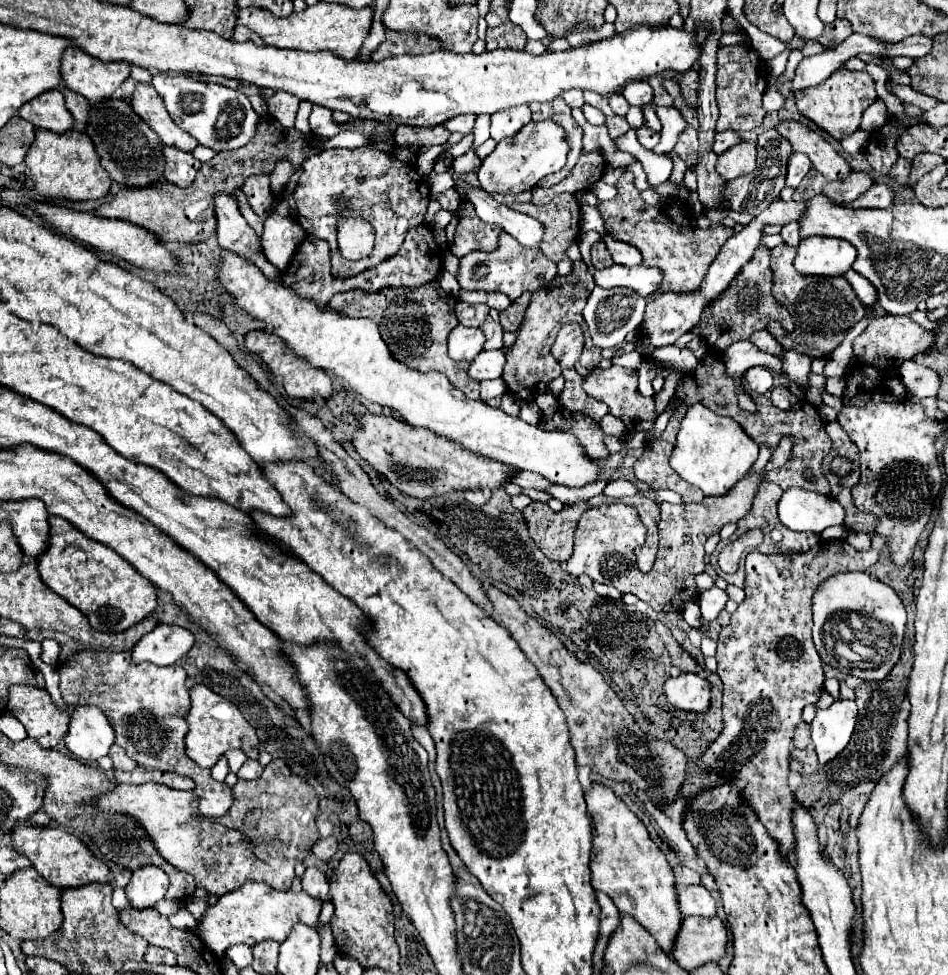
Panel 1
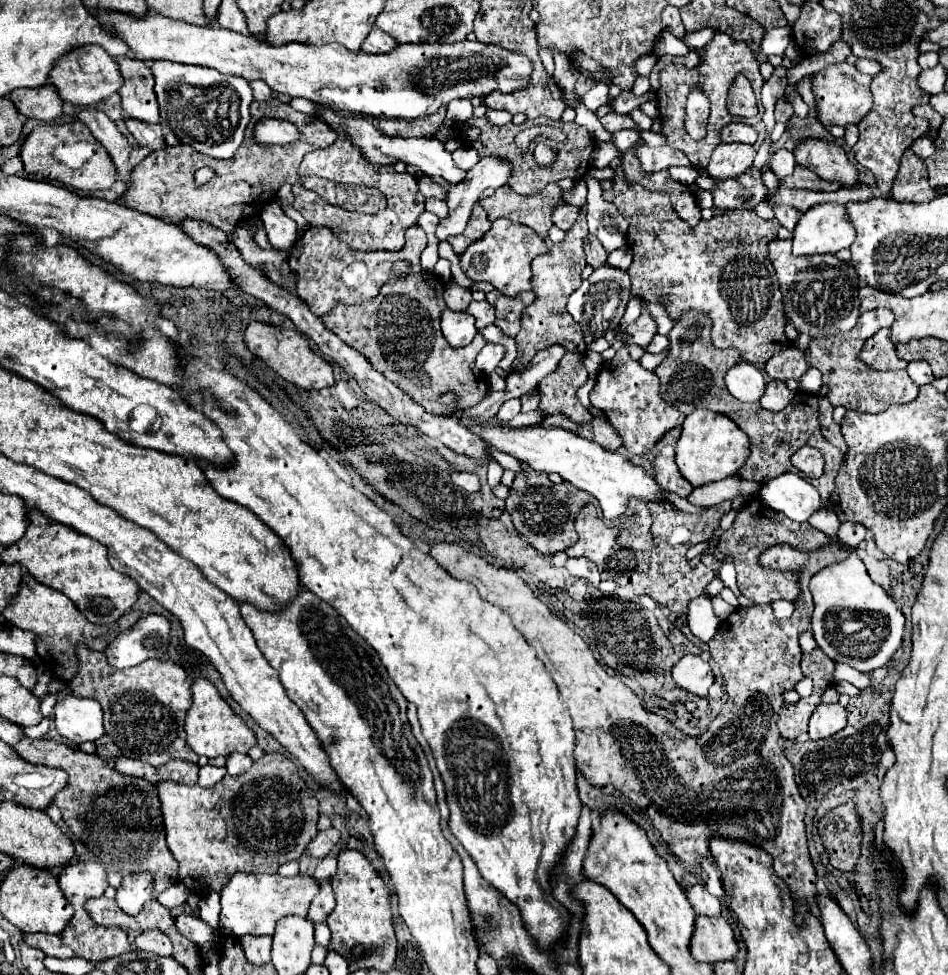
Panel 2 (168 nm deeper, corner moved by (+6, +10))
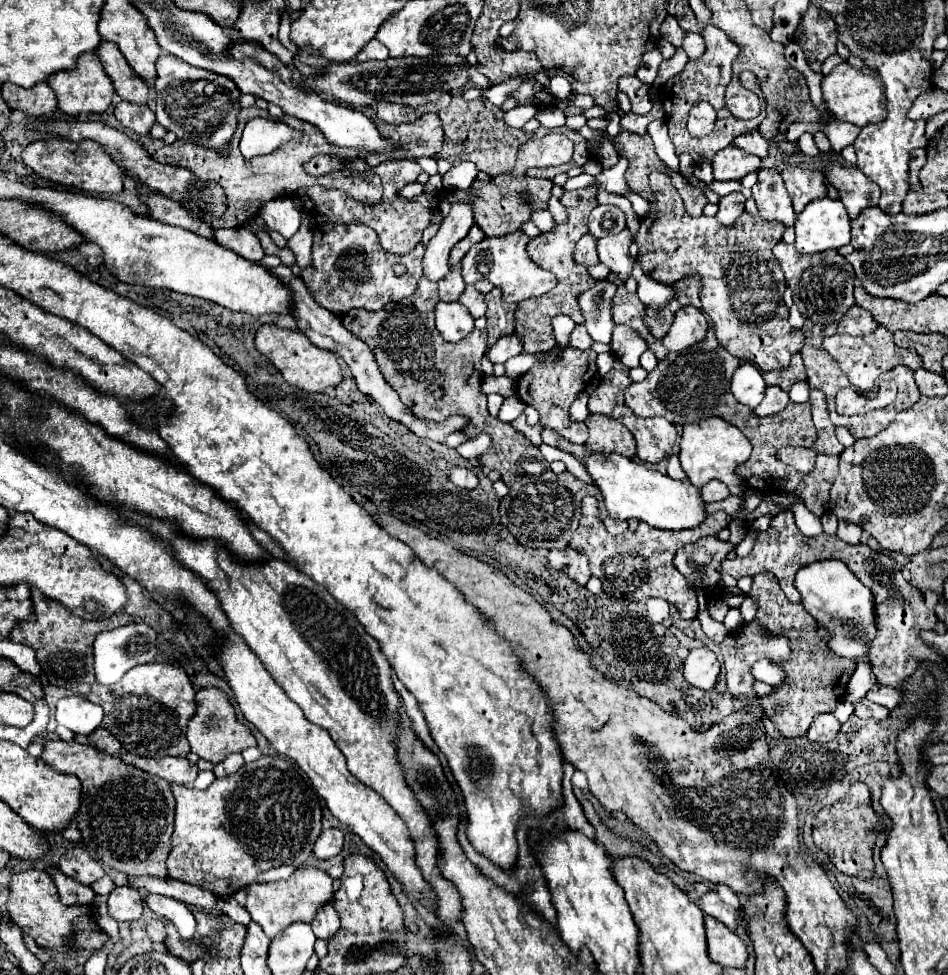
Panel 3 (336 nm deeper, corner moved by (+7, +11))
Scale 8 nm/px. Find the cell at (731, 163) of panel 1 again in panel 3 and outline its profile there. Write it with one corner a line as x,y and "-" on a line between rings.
728,146
714,156
714,180
742,180
746,174
758,170
760,162
760,158
736,146

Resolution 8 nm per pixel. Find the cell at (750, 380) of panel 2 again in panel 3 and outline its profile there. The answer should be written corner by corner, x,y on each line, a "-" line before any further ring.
742,364
732,376
732,394
740,404
756,408
766,392
766,382
762,372
752,364

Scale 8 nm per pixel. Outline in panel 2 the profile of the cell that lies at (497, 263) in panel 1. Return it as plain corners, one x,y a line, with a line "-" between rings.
509,219
493,221
491,229
477,241
473,241
461,255
461,269
473,281
487,281
499,293
517,295
531,289
531,261
543,255
547,249
545,241
537,237
529,227
511,223

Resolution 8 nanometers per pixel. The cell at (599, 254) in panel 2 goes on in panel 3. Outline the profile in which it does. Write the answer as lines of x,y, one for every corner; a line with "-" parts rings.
586,234
578,240
576,248
574,248
574,258
576,258
576,264
582,264
582,266
594,266
598,264
598,254
596,254
596,238
592,234

